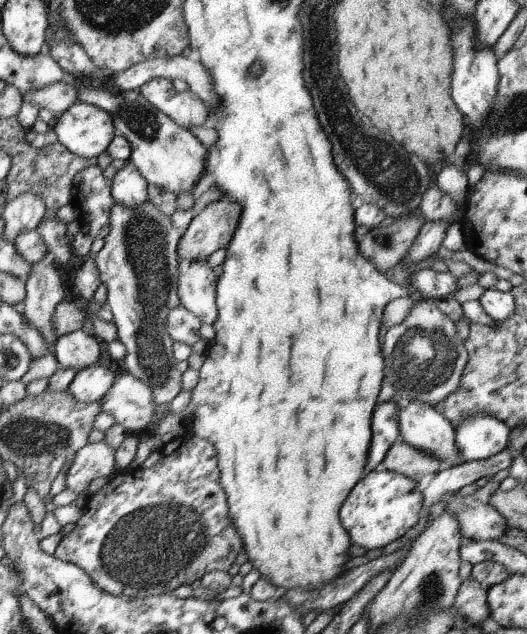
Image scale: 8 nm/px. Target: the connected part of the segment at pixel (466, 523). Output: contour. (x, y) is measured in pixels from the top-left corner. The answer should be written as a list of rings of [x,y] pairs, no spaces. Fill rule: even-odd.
[[[445,494],[445,512],[453,514],[461,538],[467,540],[497,540],[503,536],[507,521],[489,504],[473,498],[472,495]]]

